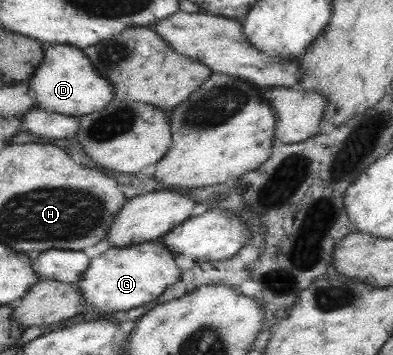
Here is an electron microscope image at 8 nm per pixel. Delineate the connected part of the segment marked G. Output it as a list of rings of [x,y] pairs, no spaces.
[[[152,240],[128,247],[110,246],[97,257],[88,261],[88,267],[76,283],[83,294],[83,309],[90,307],[98,313],[124,311],[140,307],[162,295],[168,285],[180,279],[180,268],[175,264],[175,254],[167,249],[163,241]]]

